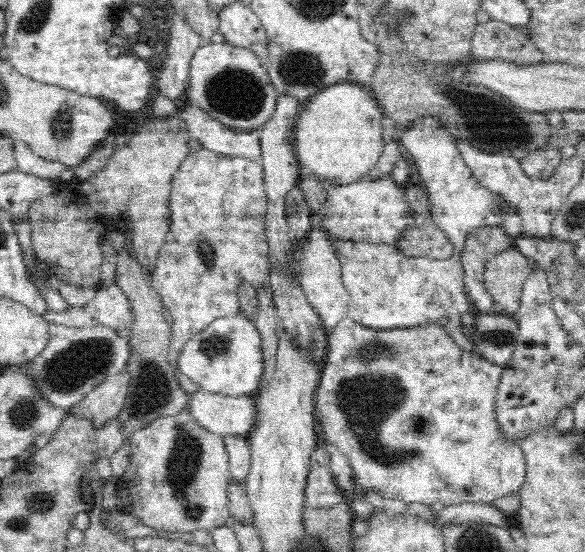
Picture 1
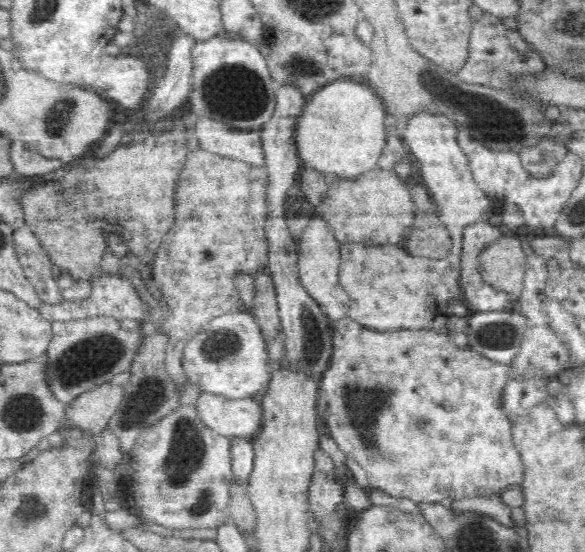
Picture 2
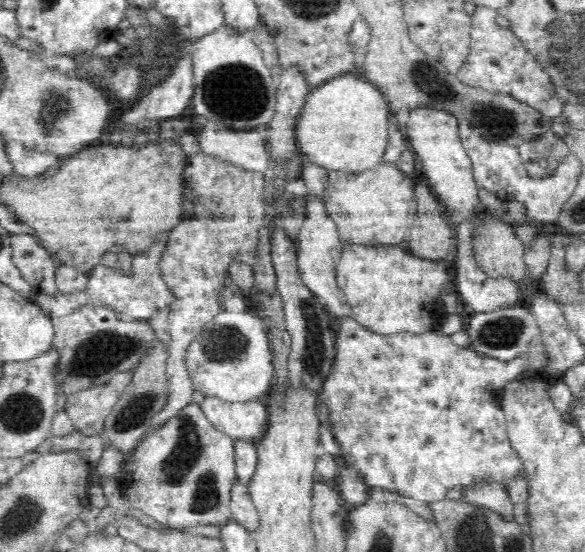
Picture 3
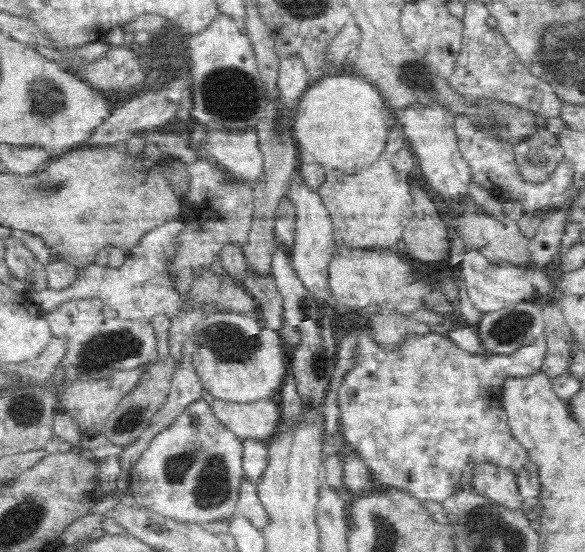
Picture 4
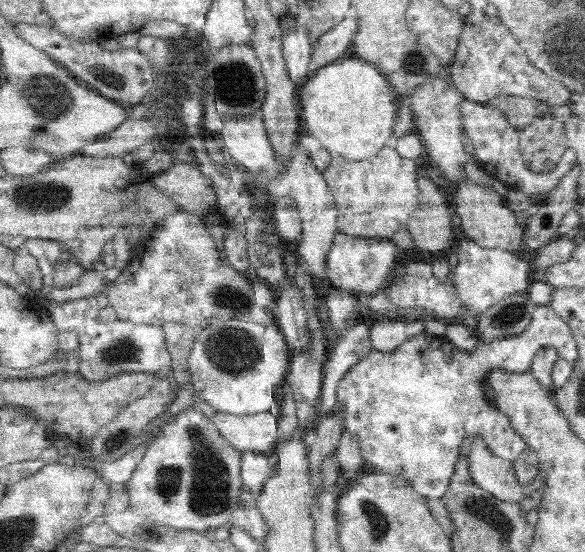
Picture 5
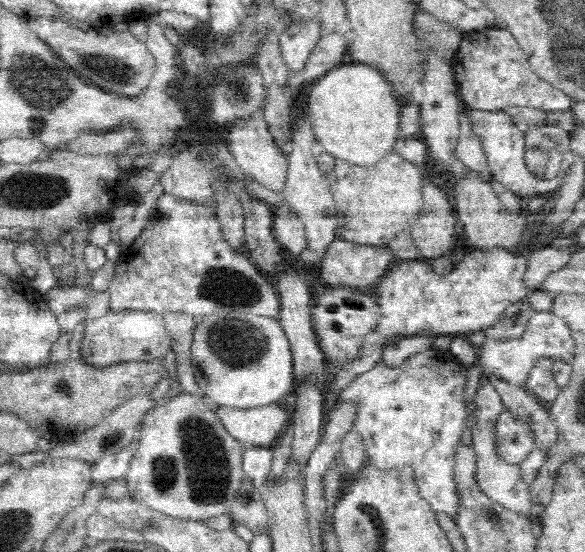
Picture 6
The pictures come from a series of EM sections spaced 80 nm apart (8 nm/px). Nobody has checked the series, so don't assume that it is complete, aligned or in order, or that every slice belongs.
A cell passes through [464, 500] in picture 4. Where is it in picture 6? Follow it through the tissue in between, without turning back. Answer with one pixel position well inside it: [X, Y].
[491, 530]

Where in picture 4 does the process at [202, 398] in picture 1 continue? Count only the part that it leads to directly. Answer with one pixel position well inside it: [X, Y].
[258, 422]

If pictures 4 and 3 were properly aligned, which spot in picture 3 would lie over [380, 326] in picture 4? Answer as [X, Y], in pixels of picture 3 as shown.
[375, 328]

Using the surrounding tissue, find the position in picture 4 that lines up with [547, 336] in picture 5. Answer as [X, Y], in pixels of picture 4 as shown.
[553, 342]

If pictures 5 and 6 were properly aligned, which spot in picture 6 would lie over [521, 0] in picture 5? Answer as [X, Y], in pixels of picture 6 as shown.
[522, 8]

